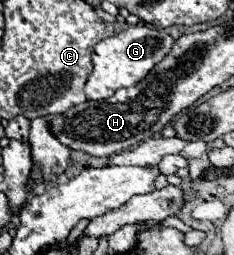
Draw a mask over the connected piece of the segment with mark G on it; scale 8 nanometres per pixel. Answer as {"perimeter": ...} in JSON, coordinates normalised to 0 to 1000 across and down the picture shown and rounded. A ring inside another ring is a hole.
{"perimeter":[[[585,94],[551,102],[526,125],[432,157],[397,188],[397,282],[363,329],[363,369],[380,392],[449,392],[491,353],[577,337],[603,322],[739,188],[748,157],[697,110],[662,110],[645,94]]]}

